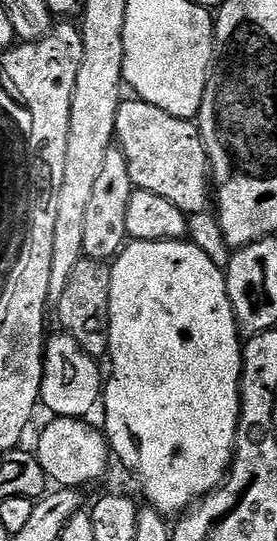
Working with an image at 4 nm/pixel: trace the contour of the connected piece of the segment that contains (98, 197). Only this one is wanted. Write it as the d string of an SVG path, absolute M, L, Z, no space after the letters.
M112 145L101 161L101 173L93 184L93 193L89 193L89 205L85 209L85 230L81 232L81 241L86 258L111 261L123 250L129 239L125 216L132 190L129 165L118 146Z

